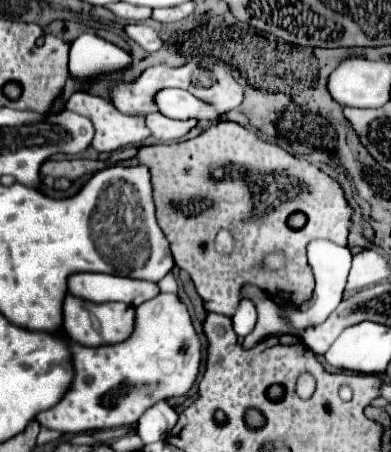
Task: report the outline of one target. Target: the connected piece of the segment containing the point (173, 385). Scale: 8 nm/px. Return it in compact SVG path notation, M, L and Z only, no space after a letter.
M159 294L135 308L135 330L127 342L117 342L117 346L77 346L75 340L67 338L69 352L73 358L73 380L63 394L63 398L51 406L51 410L43 410L37 414L37 422L45 428L63 432L63 434L79 434L83 430L105 430L135 424L141 414L153 406L157 400L165 400L171 396L183 396L191 384L195 382L199 360L201 360L201 342L191 326L189 312L185 304L175 294Z

